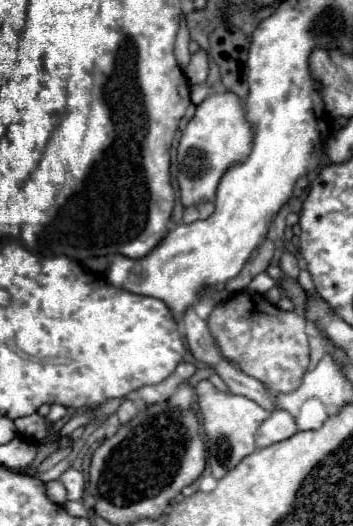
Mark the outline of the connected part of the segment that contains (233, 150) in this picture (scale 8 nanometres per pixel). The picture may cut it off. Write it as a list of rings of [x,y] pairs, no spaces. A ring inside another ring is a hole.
[[[214,92],[204,102],[196,106],[192,120],[182,132],[178,146],[180,160],[180,198],[182,204],[198,204],[204,200],[212,200],[224,172],[238,162],[244,162],[250,154],[254,140],[254,132],[250,122],[246,120],[246,110],[242,106],[242,98],[234,92]]]

